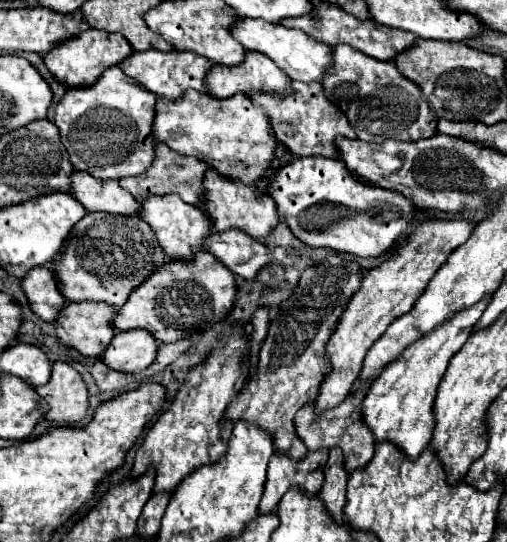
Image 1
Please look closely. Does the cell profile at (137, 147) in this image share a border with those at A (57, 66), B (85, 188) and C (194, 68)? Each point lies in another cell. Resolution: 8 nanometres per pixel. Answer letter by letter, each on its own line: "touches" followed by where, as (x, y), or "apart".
A: touches (96, 78)
B: touches (94, 176)
C: touches (136, 82)

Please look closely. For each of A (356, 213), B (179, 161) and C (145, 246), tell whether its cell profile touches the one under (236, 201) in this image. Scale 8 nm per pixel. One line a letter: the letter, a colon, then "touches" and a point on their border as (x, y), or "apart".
A: touches (274, 205)
B: touches (203, 187)
C: apart

